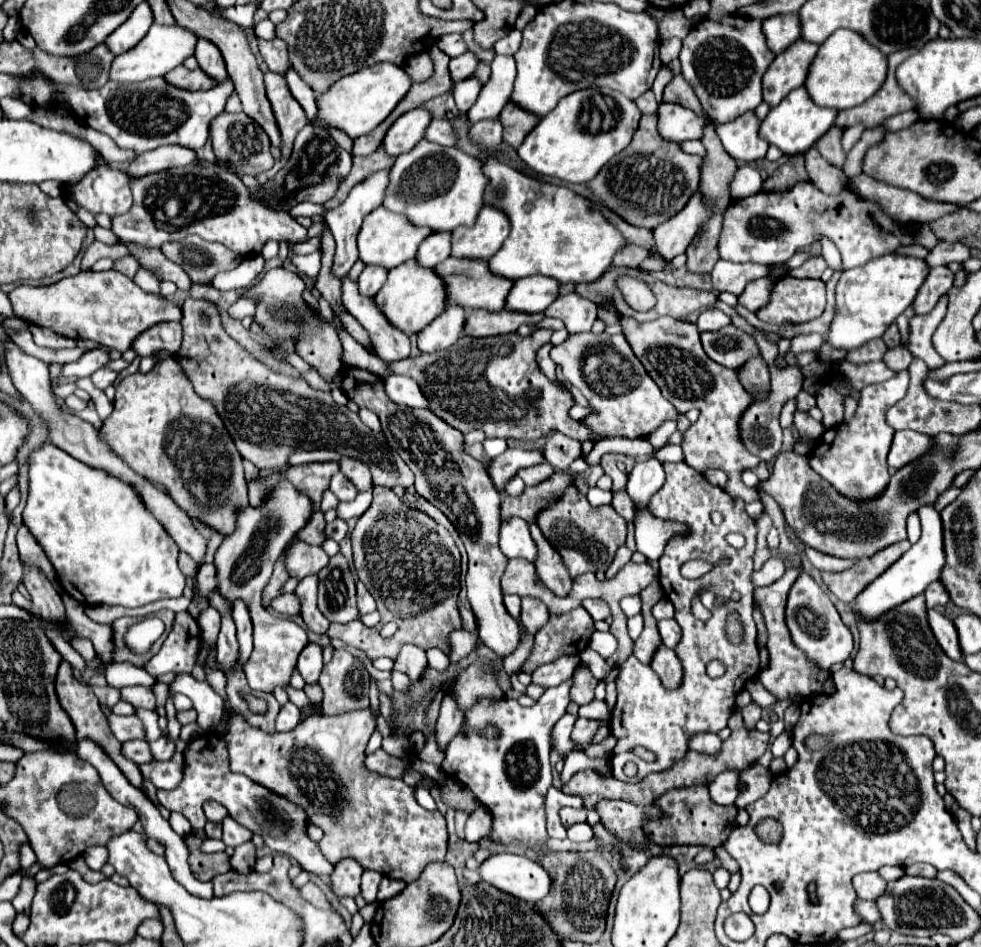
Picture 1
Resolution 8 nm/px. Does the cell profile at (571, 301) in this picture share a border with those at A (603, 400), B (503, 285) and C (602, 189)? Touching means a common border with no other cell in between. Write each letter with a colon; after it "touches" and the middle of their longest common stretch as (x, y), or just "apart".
A: touches (580, 332)
B: apart
C: apart

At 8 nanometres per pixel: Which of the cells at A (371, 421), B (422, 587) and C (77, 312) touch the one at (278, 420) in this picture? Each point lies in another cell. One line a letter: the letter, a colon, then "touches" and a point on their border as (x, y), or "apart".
A: touches (366, 425)
B: touches (384, 486)
C: touches (181, 313)

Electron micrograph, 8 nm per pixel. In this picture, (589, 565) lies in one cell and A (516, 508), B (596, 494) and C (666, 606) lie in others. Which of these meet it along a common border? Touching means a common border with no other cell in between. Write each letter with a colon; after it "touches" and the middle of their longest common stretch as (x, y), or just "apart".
A: touches (552, 501)
B: touches (594, 505)
C: apart

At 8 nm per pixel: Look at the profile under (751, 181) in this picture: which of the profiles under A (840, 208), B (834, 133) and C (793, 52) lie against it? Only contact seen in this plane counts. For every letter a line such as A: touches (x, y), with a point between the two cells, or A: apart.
A: touches (747, 196)
B: apart
C: apart

